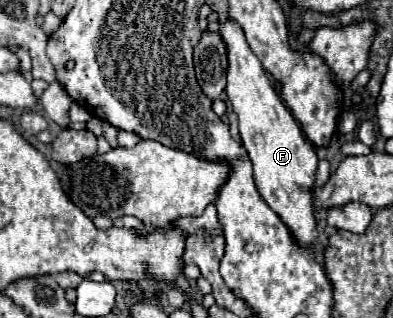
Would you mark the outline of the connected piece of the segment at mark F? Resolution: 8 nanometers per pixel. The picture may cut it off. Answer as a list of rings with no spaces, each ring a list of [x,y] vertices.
[[[227,19],[221,23],[219,33],[223,35],[229,49],[227,69],[227,95],[233,111],[239,117],[239,135],[243,147],[253,161],[255,185],[265,203],[281,217],[289,227],[291,235],[301,247],[313,249],[317,241],[317,221],[313,209],[313,187],[317,171],[317,155],[313,145],[303,137],[303,131],[279,93],[271,87],[261,61],[249,49],[241,27]]]

